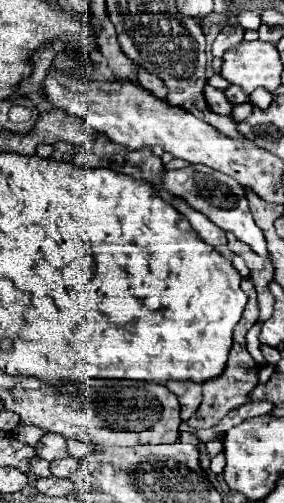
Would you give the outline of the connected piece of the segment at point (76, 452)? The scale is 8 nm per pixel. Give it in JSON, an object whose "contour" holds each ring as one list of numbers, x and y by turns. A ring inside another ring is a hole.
{"contour":[[67,440,67,448,69,448,69,454,79,458,79,460,95,452,93,444,87,444,87,442,81,442,81,440]]}

